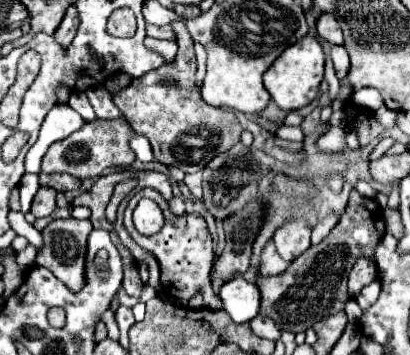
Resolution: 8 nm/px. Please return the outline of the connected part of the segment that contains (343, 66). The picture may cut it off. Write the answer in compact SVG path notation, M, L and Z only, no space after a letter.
M333 47L331 49L331 61L335 65L335 73L339 79L343 79L349 73L349 55L345 51L345 47Z

